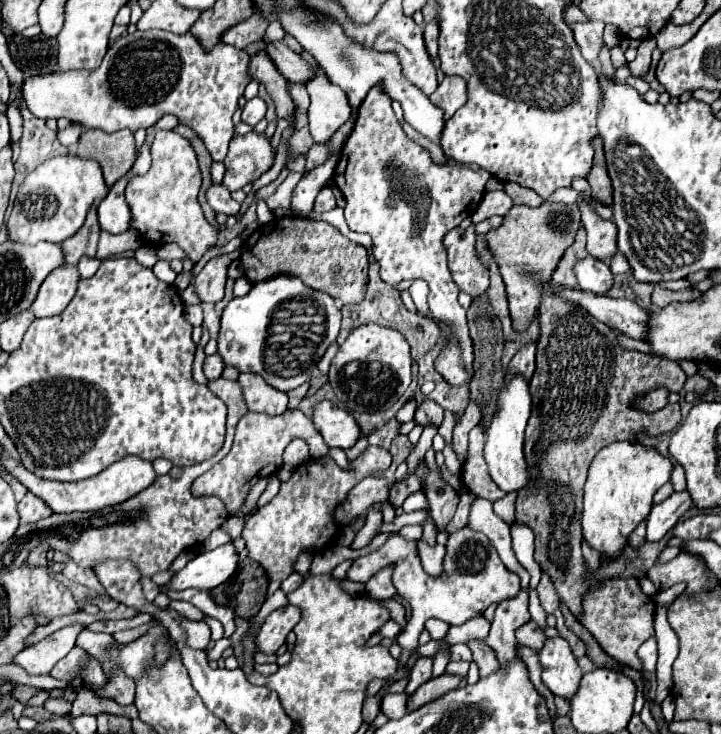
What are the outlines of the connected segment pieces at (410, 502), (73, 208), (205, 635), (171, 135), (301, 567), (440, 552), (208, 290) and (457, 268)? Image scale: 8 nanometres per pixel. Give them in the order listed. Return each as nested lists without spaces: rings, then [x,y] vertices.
[[[416,491],[416,493],[408,495],[408,499],[404,501],[402,509],[404,509],[404,511],[416,511],[416,509],[428,509],[428,501],[426,501],[426,497],[424,497],[424,493],[422,493],[422,491]]]
[[[76,155],[52,157],[34,169],[20,185],[12,215],[6,223],[8,239],[24,245],[36,245],[38,241],[62,243],[82,227],[90,205],[102,201],[106,193],[108,187],[96,161]]]
[[[180,619],[180,627],[186,631],[186,645],[190,649],[206,649],[210,643],[210,627],[204,621]]]
[[[158,131],[154,135],[154,143],[152,143],[150,151],[152,151],[150,171],[142,177],[132,177],[128,187],[126,187],[126,203],[130,205],[132,219],[134,219],[132,227],[138,229],[142,239],[150,241],[154,247],[160,247],[164,243],[178,243],[192,261],[198,261],[206,253],[208,247],[214,247],[218,233],[204,219],[204,213],[202,213],[202,209],[198,205],[198,199],[196,199],[200,183],[202,183],[202,173],[200,173],[200,167],[198,167],[194,147],[186,137],[178,135],[176,131]]]
[[[308,551],[302,552],[299,555],[296,563],[294,564],[294,572],[300,573],[301,575],[305,575],[309,571],[312,560],[312,553],[308,553]]]
[[[418,539],[416,545],[418,545],[418,553],[420,553],[420,561],[422,561],[424,571],[430,573],[430,575],[444,573],[444,553],[446,553],[446,547],[444,545],[430,547],[422,539]]]
[[[240,251],[220,255],[220,257],[210,259],[204,265],[204,269],[194,279],[194,289],[196,289],[196,295],[200,297],[200,301],[216,303],[216,301],[220,301],[224,297],[226,271],[228,271],[228,265],[232,263],[232,259],[236,259],[238,255],[240,255]]]
[[[458,227],[444,235],[444,247],[448,251],[448,269],[452,273],[454,283],[462,293],[472,293],[472,297],[480,297],[488,287],[488,271],[476,257],[474,241],[474,227]]]

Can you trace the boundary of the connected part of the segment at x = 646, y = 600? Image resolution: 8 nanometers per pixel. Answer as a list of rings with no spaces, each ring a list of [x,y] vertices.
[[[606,579],[604,587],[588,593],[584,597],[584,615],[580,623],[594,635],[602,649],[616,661],[642,671],[642,663],[636,657],[638,647],[654,635],[654,613],[656,603],[652,597],[644,595],[638,579]]]

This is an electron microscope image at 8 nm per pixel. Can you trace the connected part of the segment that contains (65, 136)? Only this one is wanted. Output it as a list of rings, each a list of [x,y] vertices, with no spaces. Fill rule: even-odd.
[[[70,123],[64,131],[60,131],[58,133],[58,139],[60,139],[60,143],[62,145],[66,145],[66,147],[70,147],[70,145],[76,145],[78,143],[78,139],[80,139],[80,133],[84,131],[84,127],[82,125],[74,125],[74,123]]]

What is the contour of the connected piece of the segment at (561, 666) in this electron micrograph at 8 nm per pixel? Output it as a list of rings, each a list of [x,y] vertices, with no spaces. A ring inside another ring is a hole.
[[[548,637],[538,653],[542,665],[542,683],[560,697],[572,697],[578,691],[582,671],[578,661],[562,637]]]

